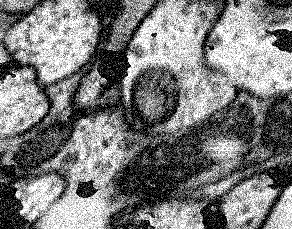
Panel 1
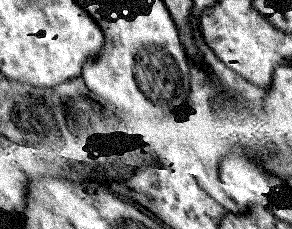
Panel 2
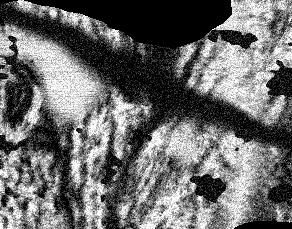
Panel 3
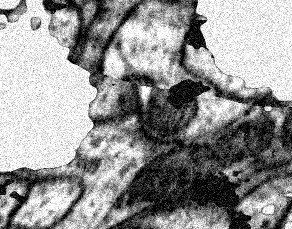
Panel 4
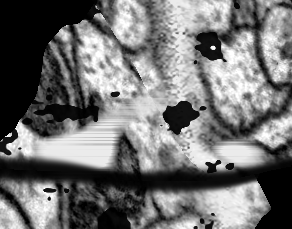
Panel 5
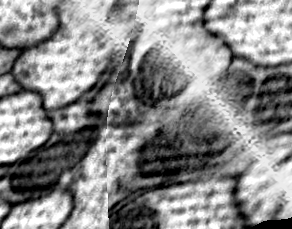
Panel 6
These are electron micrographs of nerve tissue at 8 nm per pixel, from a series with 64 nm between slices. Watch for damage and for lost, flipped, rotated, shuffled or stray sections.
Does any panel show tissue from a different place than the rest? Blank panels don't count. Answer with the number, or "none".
3

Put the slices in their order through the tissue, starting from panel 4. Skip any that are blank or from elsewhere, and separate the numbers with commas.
4, 1, 6, 2, 5

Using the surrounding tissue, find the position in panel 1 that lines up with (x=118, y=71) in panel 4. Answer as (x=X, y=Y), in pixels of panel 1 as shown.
(x=137, y=73)

